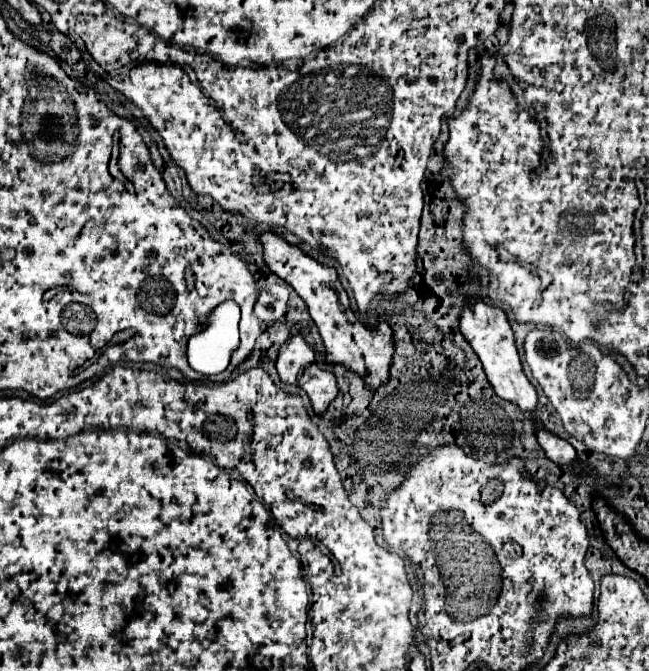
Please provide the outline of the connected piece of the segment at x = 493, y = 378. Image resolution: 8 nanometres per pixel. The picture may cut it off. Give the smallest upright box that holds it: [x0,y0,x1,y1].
[459,301,537,415]

